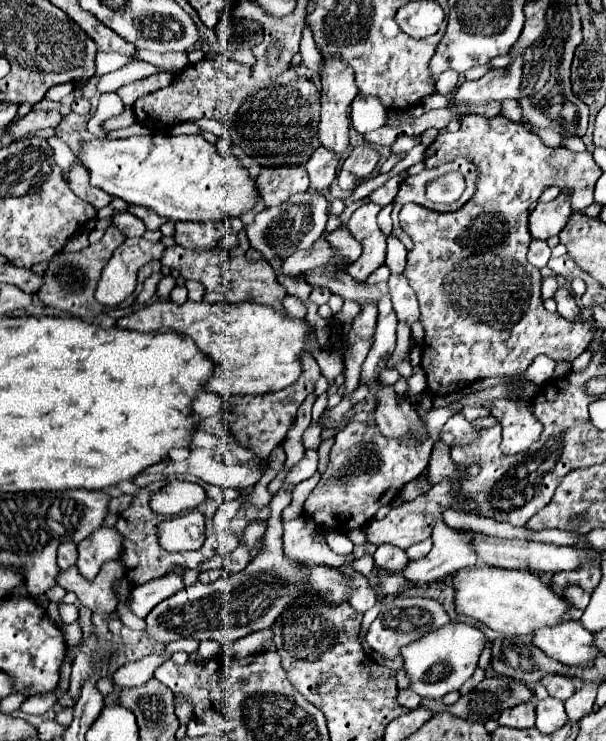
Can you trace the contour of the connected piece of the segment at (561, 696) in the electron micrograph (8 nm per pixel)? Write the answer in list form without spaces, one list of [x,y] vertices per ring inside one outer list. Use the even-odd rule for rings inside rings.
[[[556,674],[544,676],[544,678],[540,680],[540,684],[548,690],[548,694],[550,694],[552,698],[562,700],[562,702],[568,700],[570,696],[574,696],[574,692],[582,688],[580,680],[576,680],[576,678],[572,680],[572,678],[568,678],[568,676],[556,676]]]

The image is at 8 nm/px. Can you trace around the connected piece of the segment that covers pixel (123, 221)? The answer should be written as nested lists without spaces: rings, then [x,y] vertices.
[[[126,212],[126,214],[114,214],[114,224],[116,228],[120,228],[128,238],[136,238],[142,236],[146,232],[146,226],[140,218],[136,218],[134,214]]]

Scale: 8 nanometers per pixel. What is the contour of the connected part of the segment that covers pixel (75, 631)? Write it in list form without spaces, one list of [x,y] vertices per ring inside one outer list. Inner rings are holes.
[[[78,622],[76,624],[70,624],[70,626],[60,626],[60,630],[64,634],[64,640],[66,640],[68,648],[72,648],[80,640],[80,636],[82,636],[82,630],[80,630],[80,624]]]

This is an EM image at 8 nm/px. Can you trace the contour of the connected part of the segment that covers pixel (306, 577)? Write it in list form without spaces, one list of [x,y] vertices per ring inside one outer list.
[[[284,484],[270,502],[272,516],[268,522],[268,530],[264,536],[264,550],[252,560],[242,572],[230,578],[218,578],[212,584],[192,584],[182,588],[168,600],[160,602],[146,616],[146,634],[158,642],[174,642],[180,638],[196,638],[196,640],[220,640],[222,644],[230,644],[246,634],[270,628],[274,620],[292,604],[300,588],[314,588],[314,592],[328,600],[332,606],[350,600],[352,588],[350,580],[344,578],[336,568],[326,566],[308,566],[300,568],[294,562],[288,562],[282,552],[282,522],[280,512],[292,502],[294,484]]]

